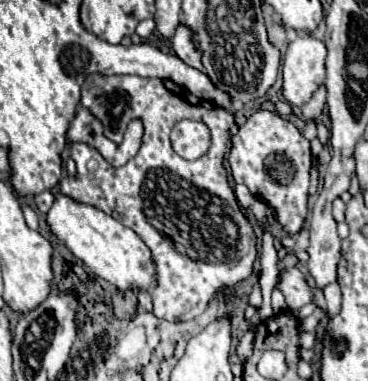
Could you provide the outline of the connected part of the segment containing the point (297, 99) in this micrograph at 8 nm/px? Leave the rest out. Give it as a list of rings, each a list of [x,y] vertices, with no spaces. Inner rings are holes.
[[[298,36],[288,46],[282,66],[282,96],[288,100],[290,106],[306,104],[312,98],[312,94],[324,84],[324,60],[326,46],[316,38]]]

